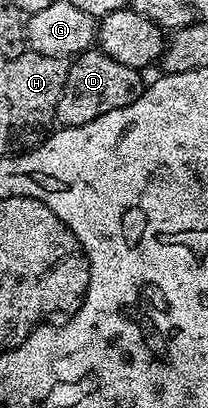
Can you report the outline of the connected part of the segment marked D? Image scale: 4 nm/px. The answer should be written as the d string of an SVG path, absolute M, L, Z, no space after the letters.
M100 49L81 52L69 63L67 81L63 81L63 93L59 93L56 122L61 127L87 125L87 121L95 121L95 117L103 117L103 113L111 113L111 109L123 109L131 105L145 92L146 80L141 80L142 72L131 65L123 65L123 61L115 61L115 57L107 57Z

